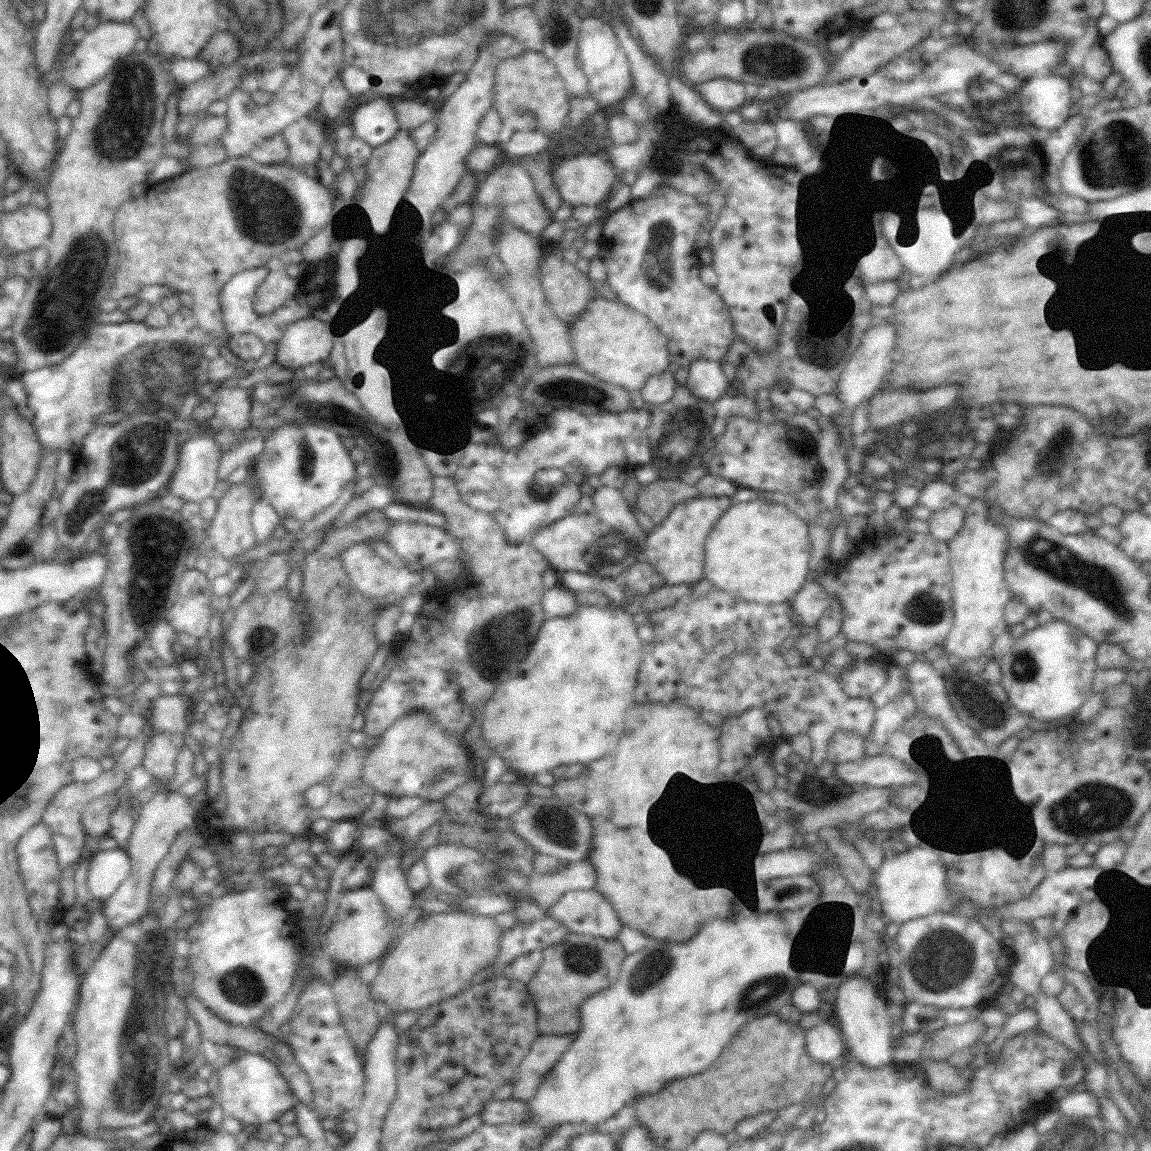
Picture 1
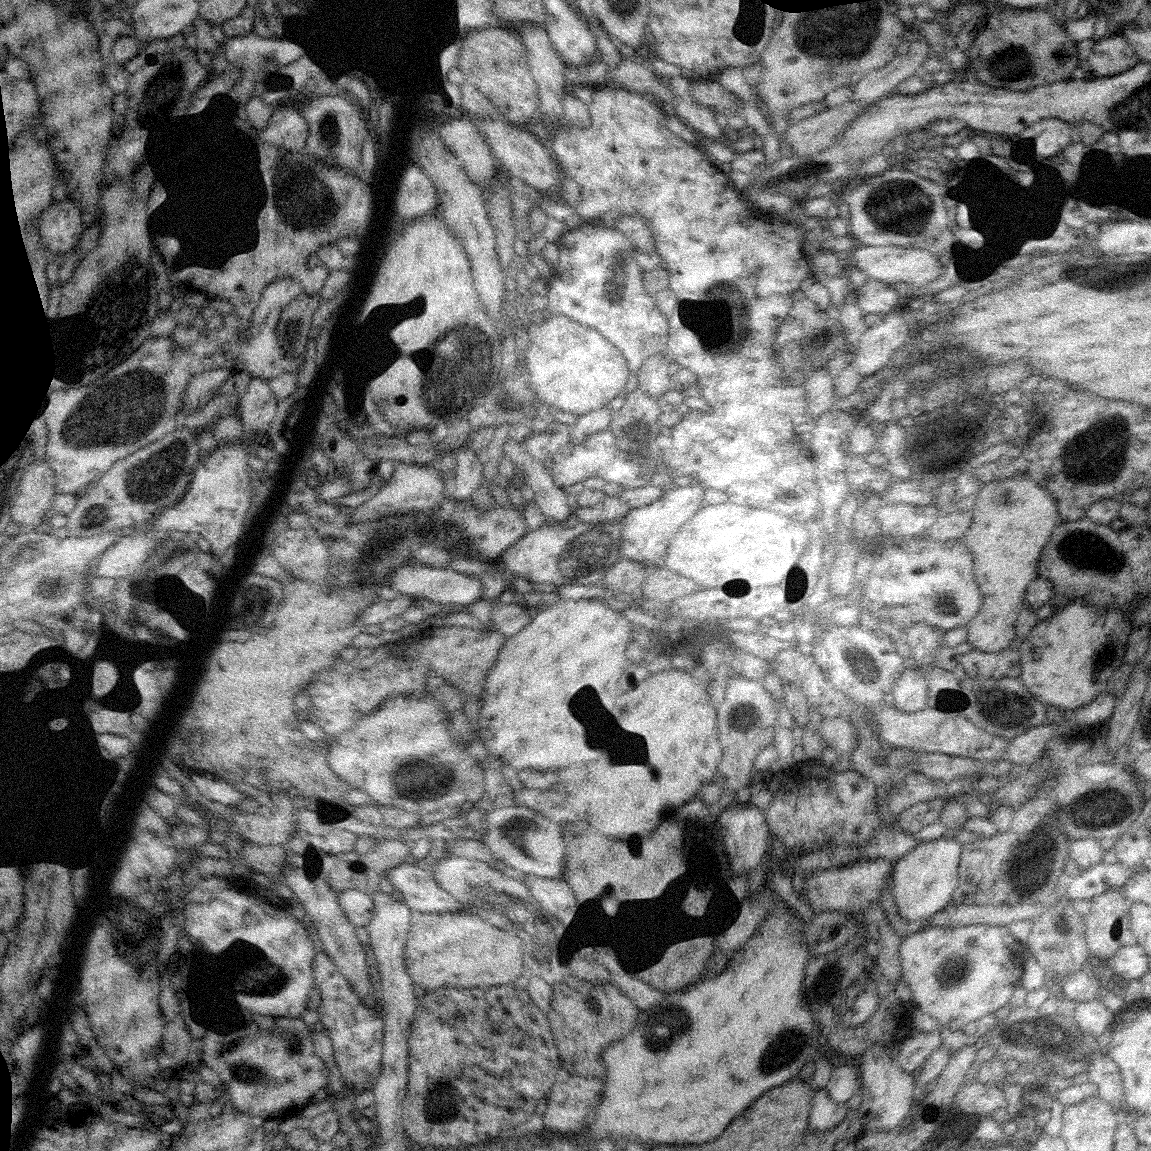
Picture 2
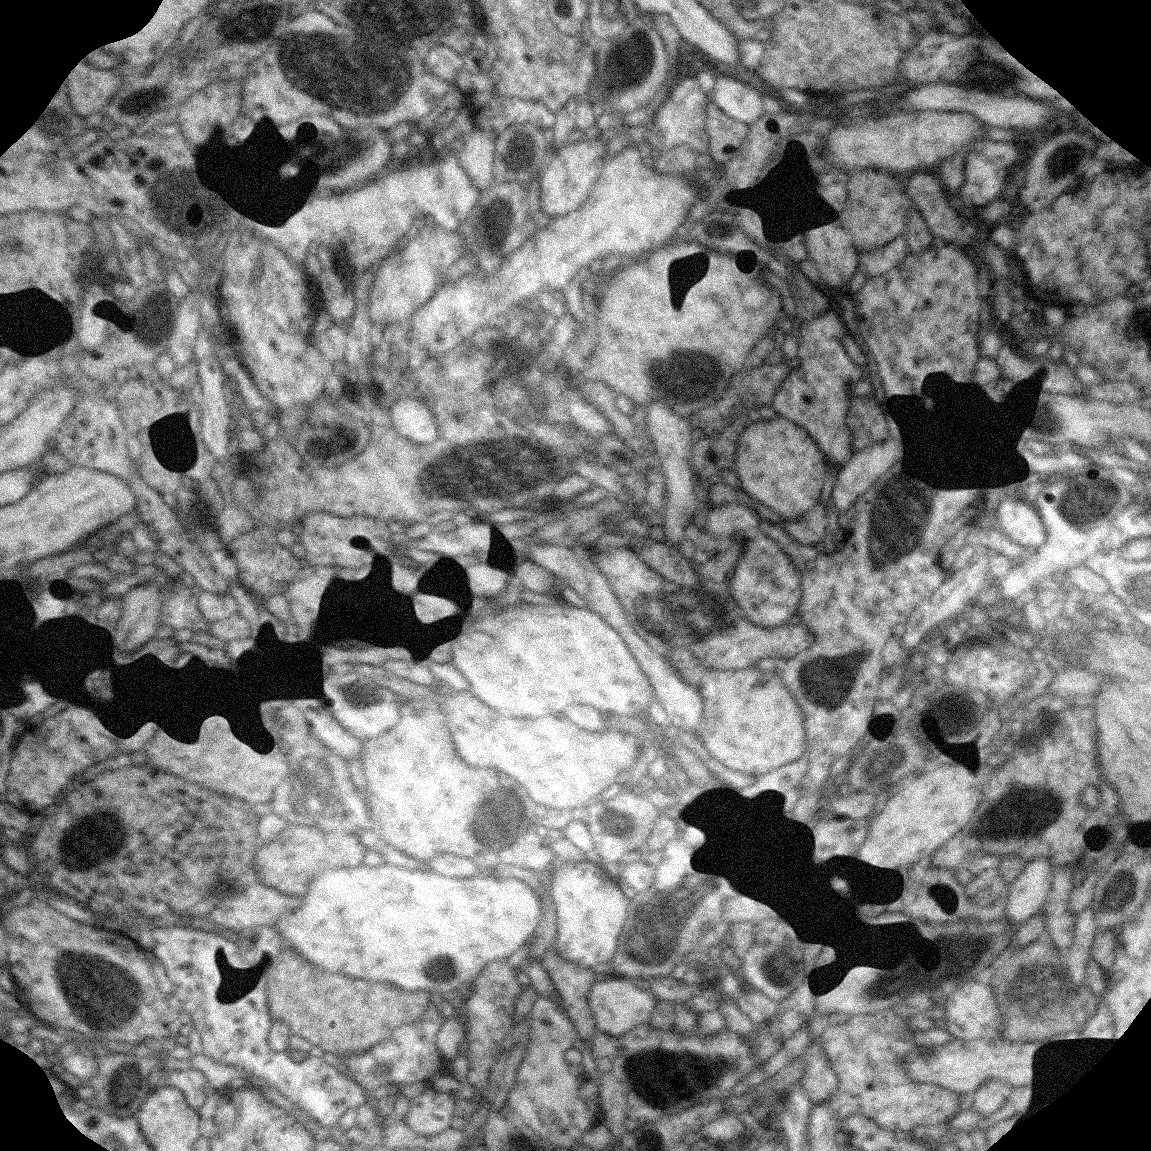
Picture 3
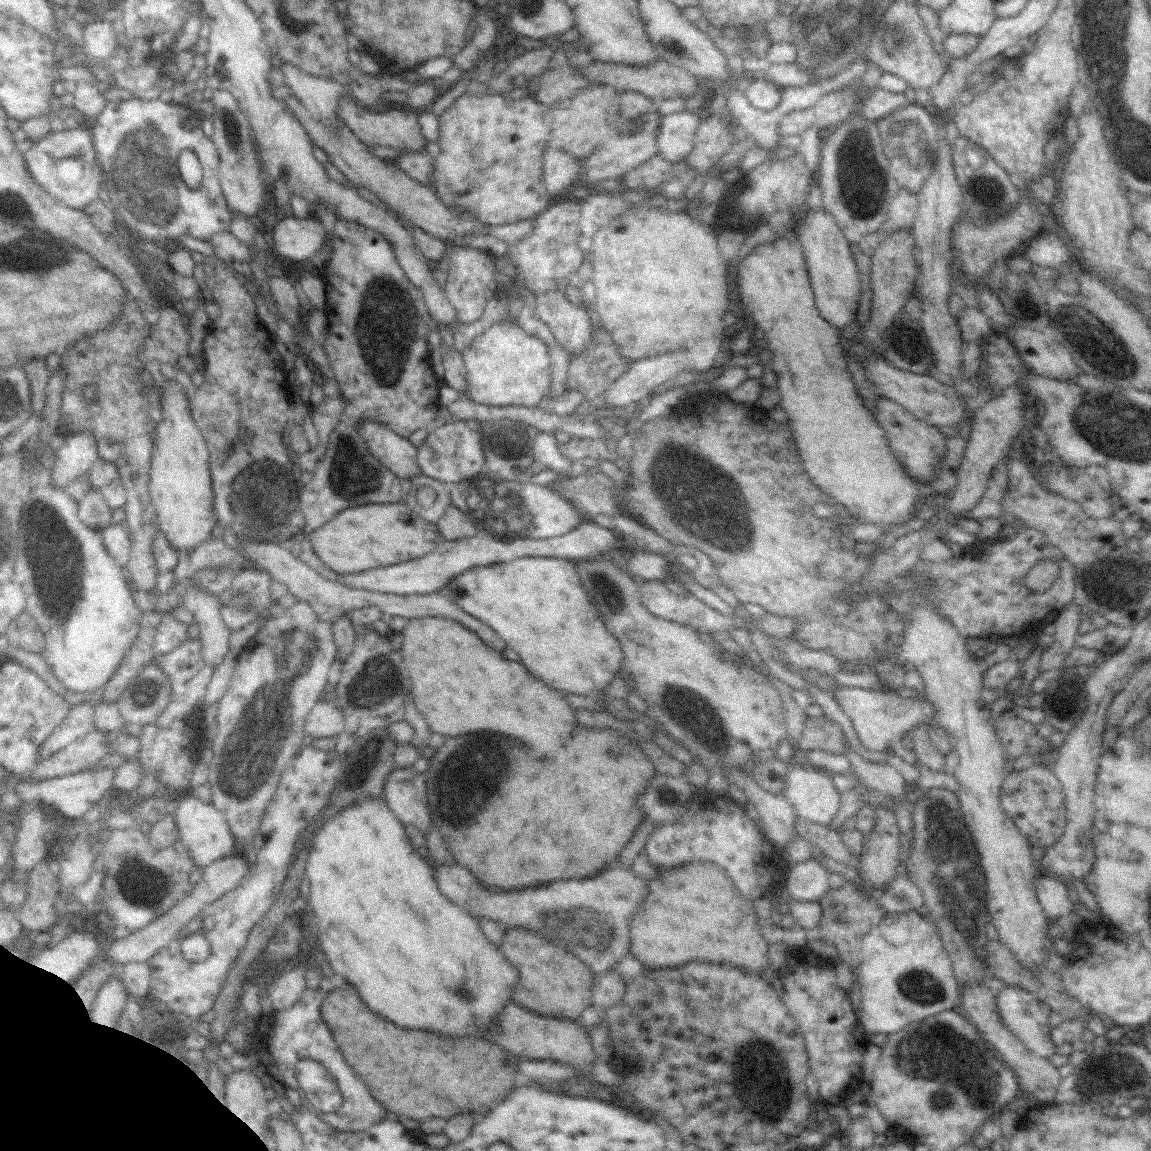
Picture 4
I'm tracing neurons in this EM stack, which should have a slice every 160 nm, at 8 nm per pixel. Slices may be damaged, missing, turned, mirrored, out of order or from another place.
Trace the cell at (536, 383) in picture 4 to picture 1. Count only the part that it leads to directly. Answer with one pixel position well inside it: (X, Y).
(621, 347)

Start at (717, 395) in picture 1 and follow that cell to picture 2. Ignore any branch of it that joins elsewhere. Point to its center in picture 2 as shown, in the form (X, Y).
(653, 375)

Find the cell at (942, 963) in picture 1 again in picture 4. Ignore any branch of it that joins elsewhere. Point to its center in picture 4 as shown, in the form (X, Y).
(308, 779)

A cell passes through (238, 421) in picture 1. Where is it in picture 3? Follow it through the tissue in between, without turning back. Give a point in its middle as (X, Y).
(477, 151)

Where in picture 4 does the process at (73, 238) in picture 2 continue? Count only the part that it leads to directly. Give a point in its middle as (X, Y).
(1150, 255)

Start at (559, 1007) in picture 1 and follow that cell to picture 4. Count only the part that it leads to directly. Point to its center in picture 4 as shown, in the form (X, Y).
(554, 983)

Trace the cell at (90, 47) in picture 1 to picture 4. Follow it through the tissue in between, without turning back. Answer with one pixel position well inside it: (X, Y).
(970, 13)

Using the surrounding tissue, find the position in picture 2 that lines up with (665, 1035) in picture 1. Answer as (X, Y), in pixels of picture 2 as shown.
(674, 1110)

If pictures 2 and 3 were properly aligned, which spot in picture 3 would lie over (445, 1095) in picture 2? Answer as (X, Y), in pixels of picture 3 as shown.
(86, 860)

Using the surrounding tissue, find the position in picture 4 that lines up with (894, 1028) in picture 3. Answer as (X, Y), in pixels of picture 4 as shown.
(20, 666)

